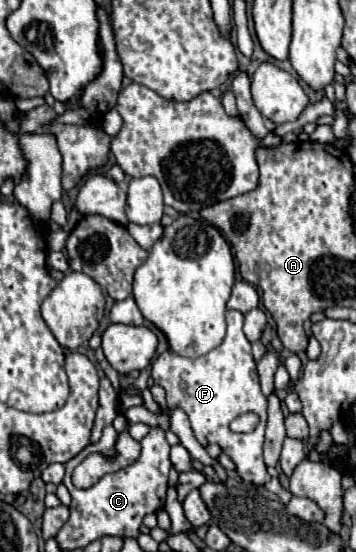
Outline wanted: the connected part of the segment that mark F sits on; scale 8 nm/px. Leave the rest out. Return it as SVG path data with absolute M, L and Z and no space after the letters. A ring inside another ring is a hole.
M228 311L226 323L228 331L224 341L202 357L180 357L170 351L164 351L156 363L152 365L152 379L166 391L168 407L180 407L186 411L192 431L200 445L206 447L208 443L218 443L222 453L226 453L234 465L236 473L254 485L266 485L270 475L266 471L262 459L262 445L264 445L264 427L266 427L266 397L260 391L256 361L252 359L250 341L242 333L242 313ZM244 413L256 413L260 417L258 425L250 433L234 433L228 429L228 423Z

